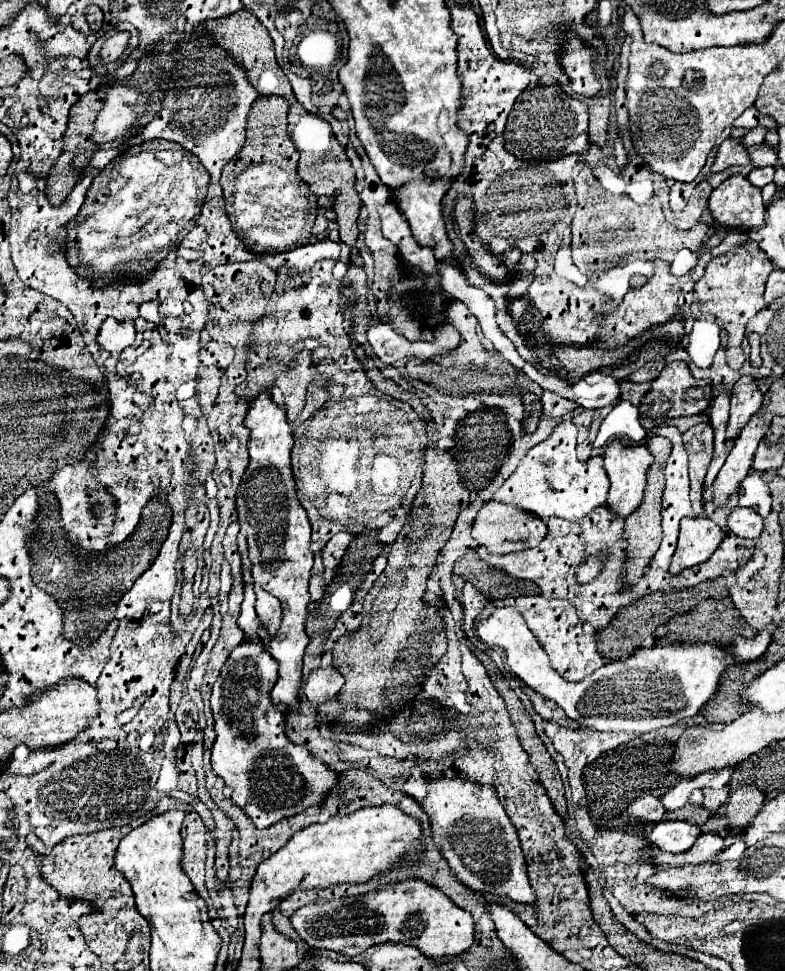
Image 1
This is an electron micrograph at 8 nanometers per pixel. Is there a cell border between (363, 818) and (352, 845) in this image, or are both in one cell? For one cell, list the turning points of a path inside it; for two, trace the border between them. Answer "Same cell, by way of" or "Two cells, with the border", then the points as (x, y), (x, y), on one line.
Same cell, by way of (360, 832)

